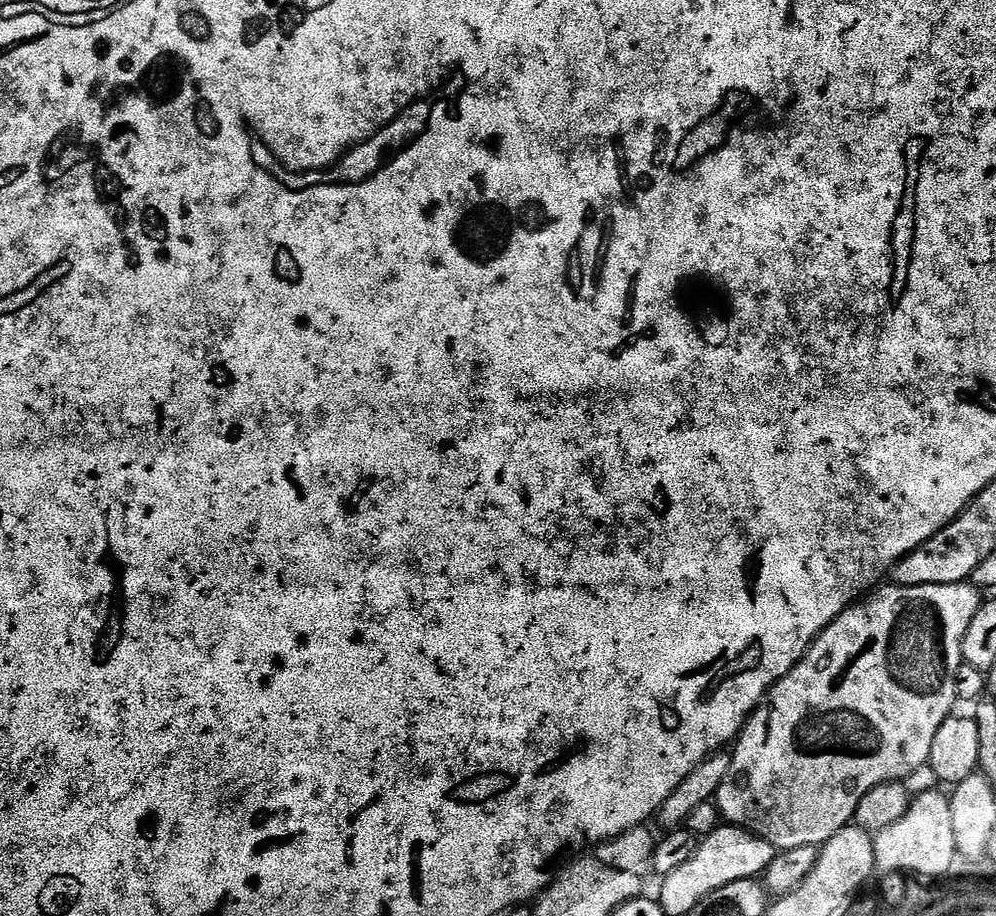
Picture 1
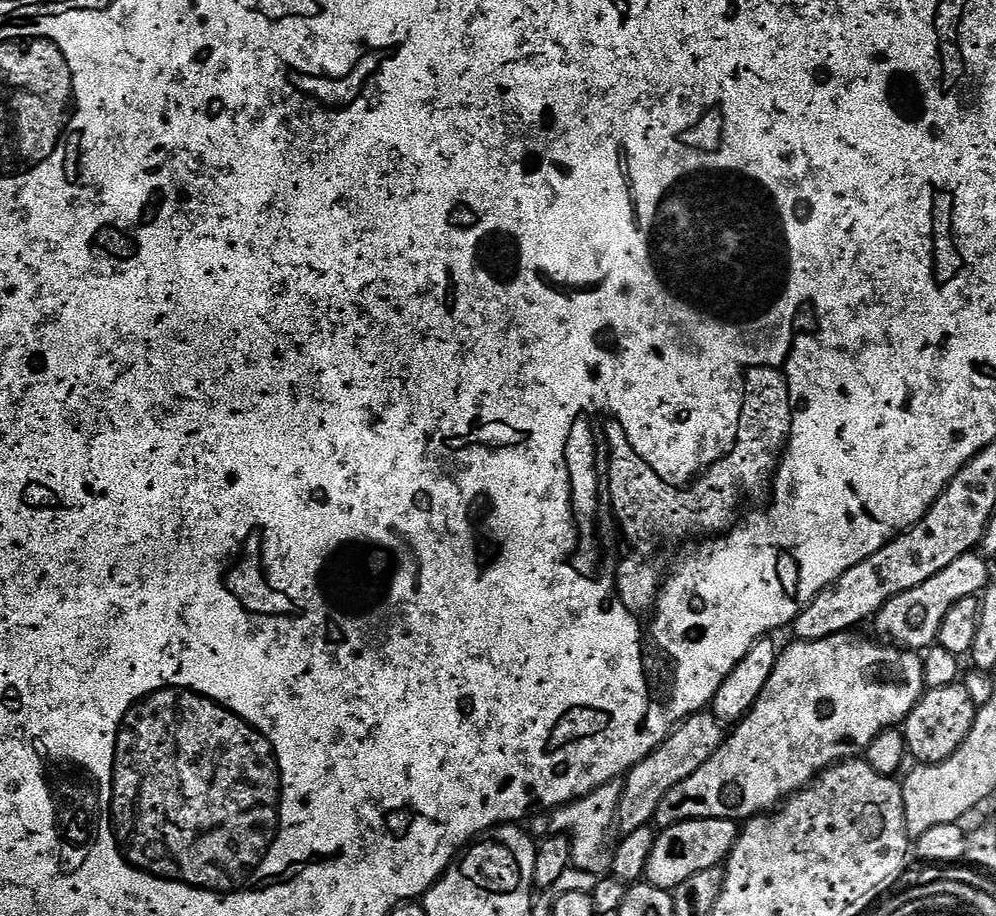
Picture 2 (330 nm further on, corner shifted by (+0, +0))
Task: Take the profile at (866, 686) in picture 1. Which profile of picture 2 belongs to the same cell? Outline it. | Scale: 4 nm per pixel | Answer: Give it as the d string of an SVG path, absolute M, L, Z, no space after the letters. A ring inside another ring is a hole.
M841 634L825 640L792 642L792 645L785 652L783 649L776 657L774 674L770 674L770 682L766 682L758 702L748 711L748 715L733 727L736 728L733 732L731 729L730 735L720 745L719 750L701 768L694 770L694 774L690 774L690 778L686 778L678 786L674 786L670 790L670 794L666 794L666 798L662 798L658 802L654 817L655 827L663 830L687 820L735 820L744 822L757 814L767 813L769 810L775 809L781 801L791 796L792 793L808 787L824 769L831 768L833 764L839 764L849 758L859 757L862 750L867 750L870 742L874 742L874 738L878 738L878 734L884 732L885 729L903 725L904 720L910 714L910 710L914 710L914 706L926 691L923 659L919 655L909 654L907 651L897 650L895 647L892 647L893 649L879 648L876 644L867 644L864 640L851 640L850 637L851 635Z

